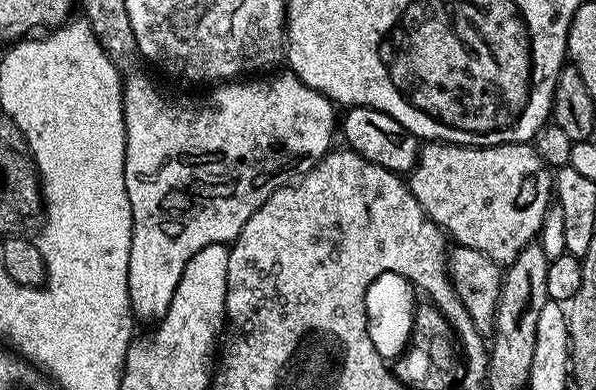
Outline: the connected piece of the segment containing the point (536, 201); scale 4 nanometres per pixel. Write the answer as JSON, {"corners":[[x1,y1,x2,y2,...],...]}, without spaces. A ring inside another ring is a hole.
{"corners":[[430,141,419,150,418,164,414,166,413,171,408,175,408,186,416,201,424,209,424,213,436,226,441,227,447,236,457,246,476,249,484,253,493,263,499,265,509,265,513,263,515,257,519,255,525,247,531,246,539,238,542,223,546,220,546,212,552,206,552,192,554,190,554,176,551,168,547,167,546,162,538,156,530,143,505,143,495,147,460,147,457,143,439,143]]}

